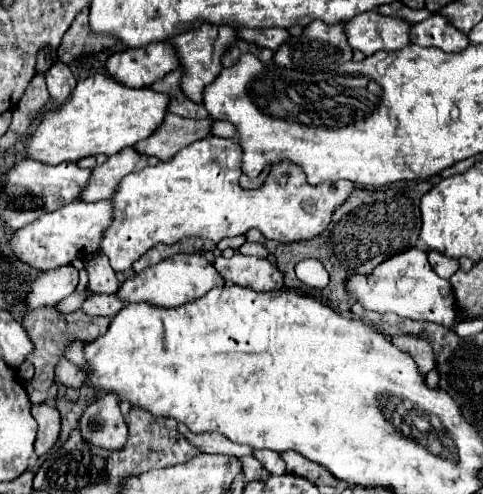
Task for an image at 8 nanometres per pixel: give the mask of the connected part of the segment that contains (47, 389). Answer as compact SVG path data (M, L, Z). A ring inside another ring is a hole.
M54 306L48 308L34 308L34 310L26 310L22 314L22 326L28 332L28 338L32 338L34 350L28 356L28 362L34 364L36 374L30 382L26 382L26 390L28 396L32 398L34 404L42 404L46 400L54 400L58 394L58 388L54 388L54 366L56 366L56 358L62 356L64 346L70 340L82 340L82 342L90 342L92 338L98 338L110 324L110 318L104 316L88 316L84 314L84 310L76 310L72 314L62 314L58 312Z

